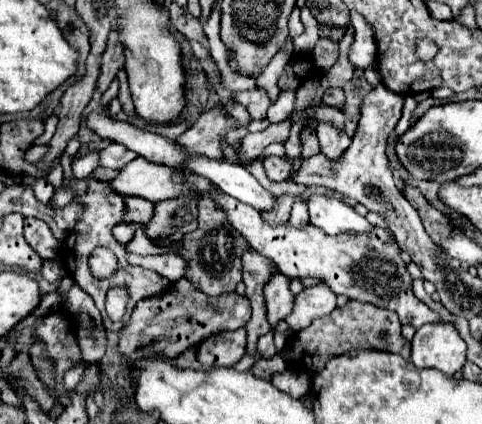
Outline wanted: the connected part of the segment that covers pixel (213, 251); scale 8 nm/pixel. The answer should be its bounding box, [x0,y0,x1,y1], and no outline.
[181,197,249,295]

